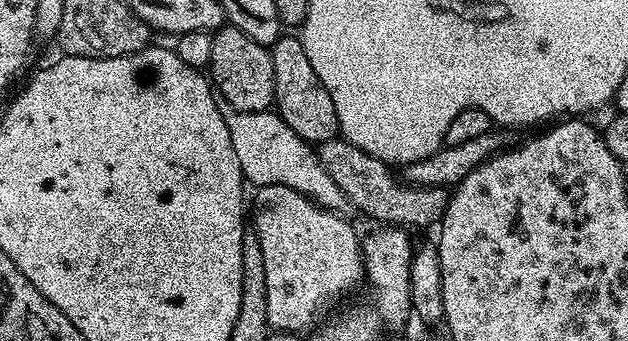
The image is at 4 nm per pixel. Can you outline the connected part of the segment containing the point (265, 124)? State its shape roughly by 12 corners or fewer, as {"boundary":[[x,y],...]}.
{"boundary":[[213,91],[248,185],[289,186],[349,205],[318,151],[271,110]]}

